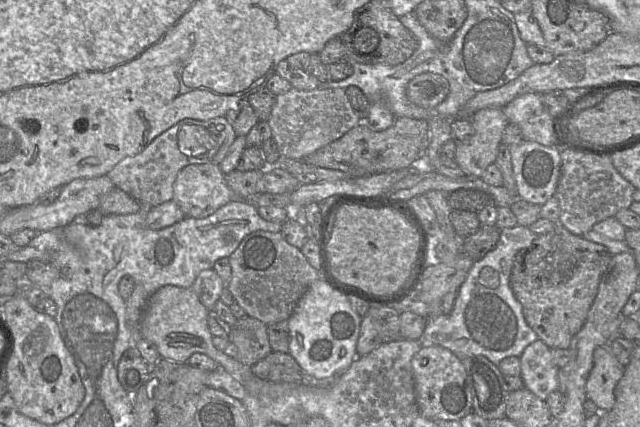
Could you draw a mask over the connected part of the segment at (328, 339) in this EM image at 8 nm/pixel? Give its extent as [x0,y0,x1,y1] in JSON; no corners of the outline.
[288,279,361,379]

